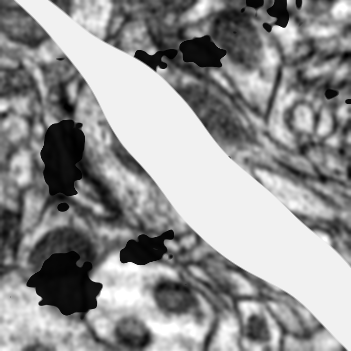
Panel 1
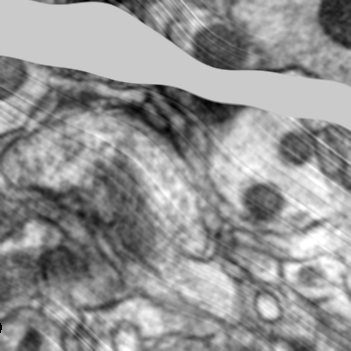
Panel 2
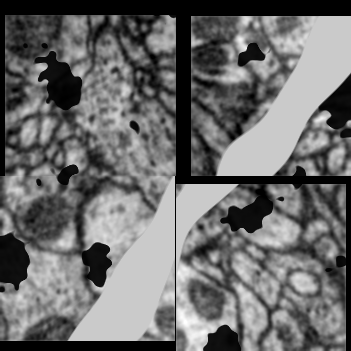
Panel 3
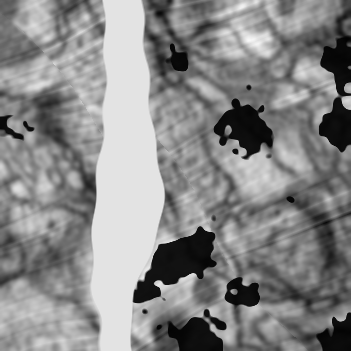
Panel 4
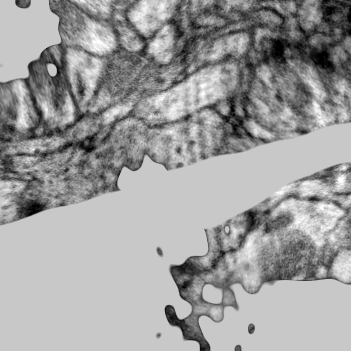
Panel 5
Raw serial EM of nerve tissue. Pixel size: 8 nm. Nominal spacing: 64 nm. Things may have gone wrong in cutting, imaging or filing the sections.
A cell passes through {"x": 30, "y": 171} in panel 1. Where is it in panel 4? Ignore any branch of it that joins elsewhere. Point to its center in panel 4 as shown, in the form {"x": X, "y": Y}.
{"x": 19, "y": 189}

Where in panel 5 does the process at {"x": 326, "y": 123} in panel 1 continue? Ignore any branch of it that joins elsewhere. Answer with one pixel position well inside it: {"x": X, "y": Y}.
{"x": 209, "y": 19}

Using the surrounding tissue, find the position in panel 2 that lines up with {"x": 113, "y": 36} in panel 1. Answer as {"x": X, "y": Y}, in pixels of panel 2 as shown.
{"x": 15, "y": 137}

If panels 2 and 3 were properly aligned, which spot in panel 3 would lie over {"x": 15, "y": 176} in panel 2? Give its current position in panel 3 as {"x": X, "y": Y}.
{"x": 115, "y": 37}

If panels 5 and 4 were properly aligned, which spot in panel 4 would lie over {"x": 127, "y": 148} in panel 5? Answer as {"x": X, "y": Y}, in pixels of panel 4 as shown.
{"x": 177, "y": 118}

